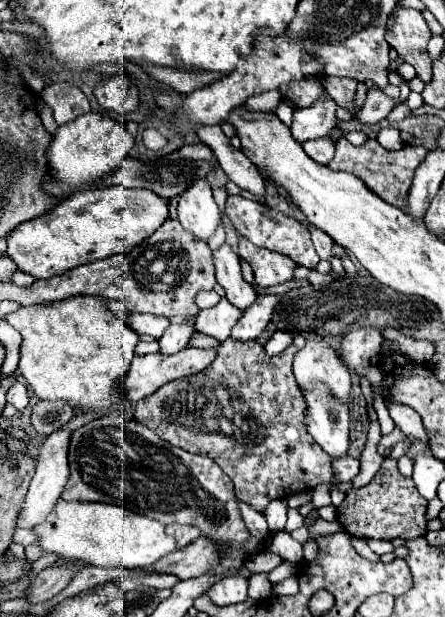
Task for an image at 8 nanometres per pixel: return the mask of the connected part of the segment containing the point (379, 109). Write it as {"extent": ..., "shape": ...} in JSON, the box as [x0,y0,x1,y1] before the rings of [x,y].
{"extent":[355,87,395,125],"shape":[[[375,87],[375,89],[369,89],[367,99],[365,99],[361,111],[355,115],[355,119],[365,125],[373,125],[373,123],[379,123],[381,119],[385,119],[393,107],[395,107],[395,99],[387,97],[385,93],[381,93]]]}

